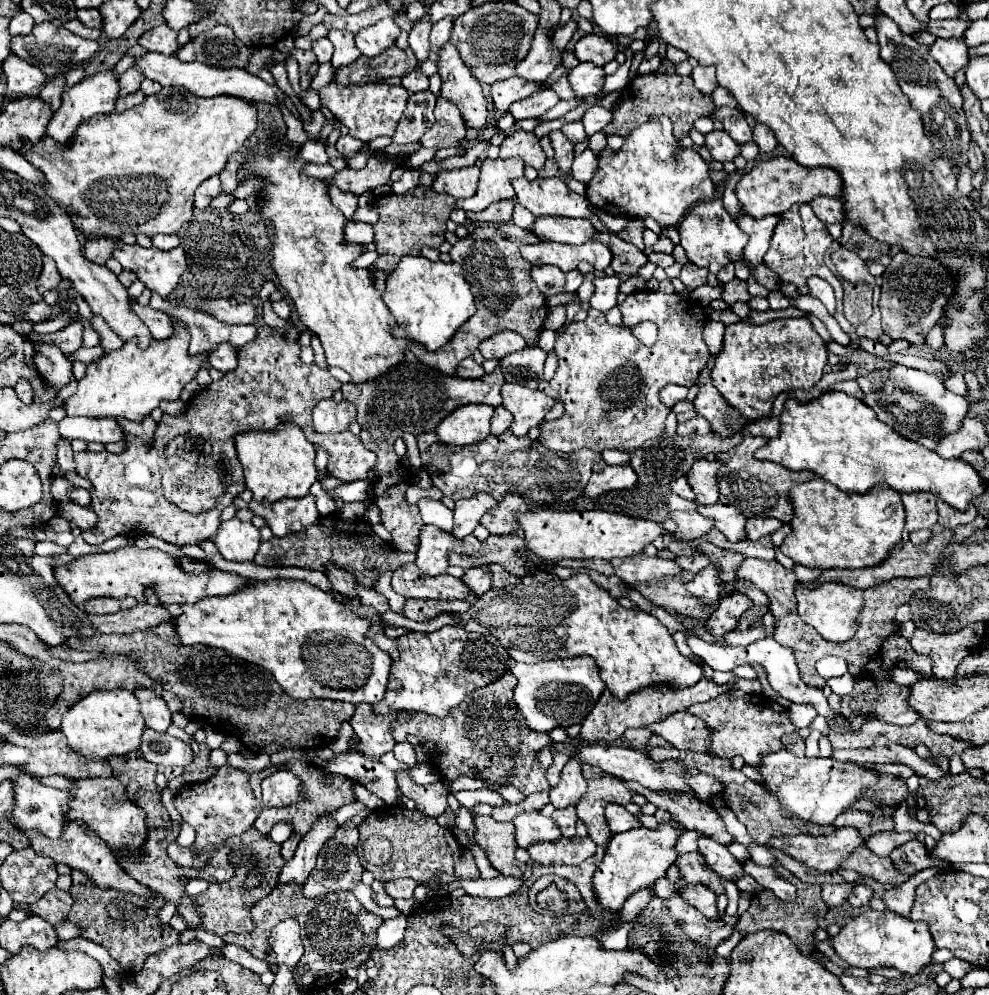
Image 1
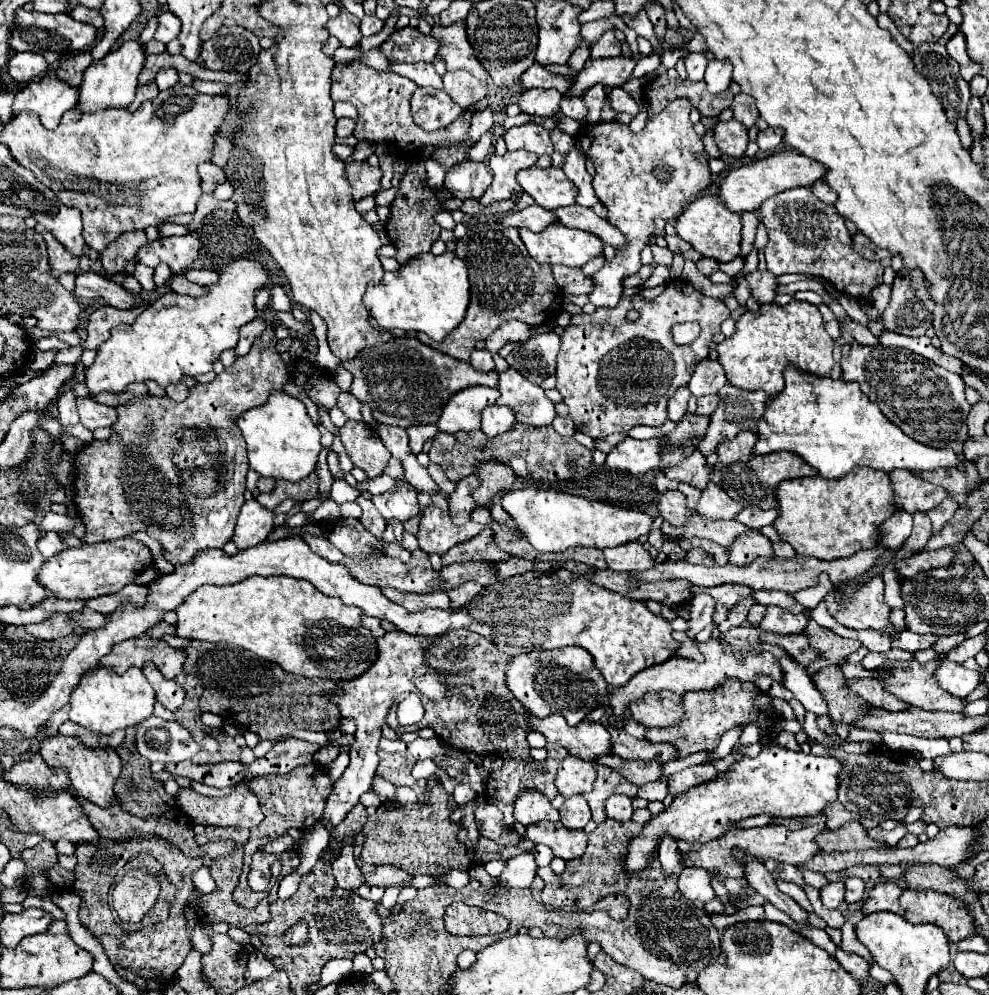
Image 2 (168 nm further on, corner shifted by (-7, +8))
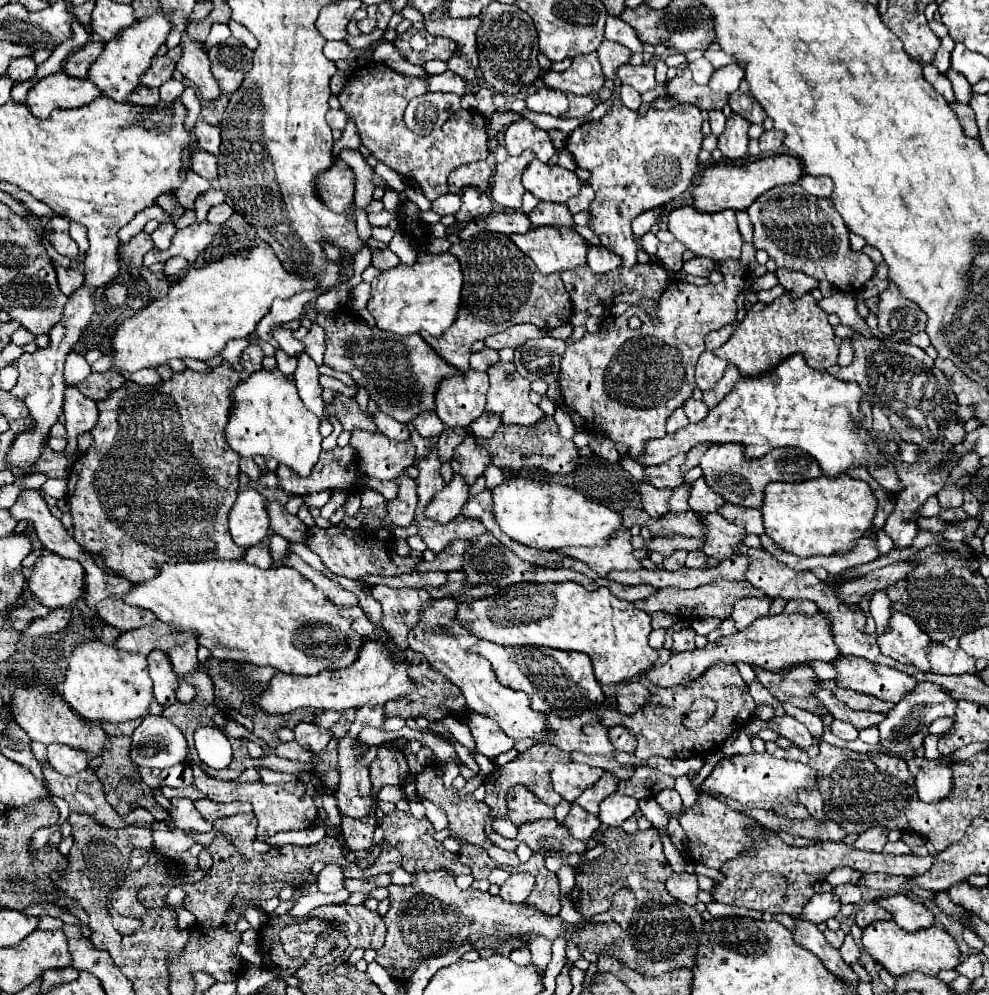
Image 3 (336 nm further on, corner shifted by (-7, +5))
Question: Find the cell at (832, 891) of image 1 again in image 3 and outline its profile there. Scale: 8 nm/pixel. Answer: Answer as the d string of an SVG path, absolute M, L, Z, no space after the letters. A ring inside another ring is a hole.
M820 893L820 895L814 895L808 905L804 907L802 911L802 919L808 919L812 923L822 923L822 921L828 921L830 917L836 917L840 911L840 897L836 893Z

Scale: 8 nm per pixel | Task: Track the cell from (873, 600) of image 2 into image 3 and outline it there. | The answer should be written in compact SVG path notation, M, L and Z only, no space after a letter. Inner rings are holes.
M890 607L890 619L884 627L884 633L876 635L882 655L888 655L900 663L910 663L918 671L928 673L930 663L924 649L930 645L928 635L904 613L896 613Z

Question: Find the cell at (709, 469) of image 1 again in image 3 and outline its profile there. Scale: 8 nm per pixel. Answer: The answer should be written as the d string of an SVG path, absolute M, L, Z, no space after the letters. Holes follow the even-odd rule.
M678 455L674 459L670 459L668 463L656 465L656 467L646 467L646 481L654 487L668 487L668 489L676 489L680 485L686 485L684 473L680 471L682 463L686 461L686 455Z

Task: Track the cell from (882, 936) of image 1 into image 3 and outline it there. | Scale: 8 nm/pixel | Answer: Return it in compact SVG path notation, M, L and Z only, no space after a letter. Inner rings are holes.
M874 921L864 929L862 947L896 979L914 971L920 971L924 975L938 975L942 969L954 969L960 963L960 951L956 941L940 927L908 933L894 921Z

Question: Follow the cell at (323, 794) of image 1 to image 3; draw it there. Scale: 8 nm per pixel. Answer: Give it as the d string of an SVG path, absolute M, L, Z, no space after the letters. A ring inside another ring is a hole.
M192 765L194 769L194 785L212 801L250 801L254 805L254 815L258 819L258 841L266 841L270 835L276 835L278 831L298 831L314 827L316 823L316 803L306 793L304 785L298 781L290 781L286 785L266 785L266 783L234 783L234 781L220 781L208 777L198 765Z

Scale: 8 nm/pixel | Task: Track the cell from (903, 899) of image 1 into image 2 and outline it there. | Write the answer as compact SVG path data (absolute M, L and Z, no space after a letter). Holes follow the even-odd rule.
M878 882L874 890L870 890L862 914L872 914L872 912L894 912L894 914L904 914L904 910L898 904L898 898L902 894L902 888L894 882Z

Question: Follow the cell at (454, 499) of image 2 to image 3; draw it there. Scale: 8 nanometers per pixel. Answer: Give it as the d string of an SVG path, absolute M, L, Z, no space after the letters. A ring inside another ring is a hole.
M454 475L452 481L440 491L440 495L436 495L430 507L426 507L426 515L442 525L454 521L468 501L468 489L470 487L464 483L464 479Z

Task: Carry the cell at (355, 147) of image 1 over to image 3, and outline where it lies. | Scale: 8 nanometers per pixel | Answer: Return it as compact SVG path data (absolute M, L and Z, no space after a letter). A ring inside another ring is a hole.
M330 109L328 115L326 115L326 121L328 121L328 125L330 125L332 129L344 131L344 127L346 127L346 115L344 115L344 111L334 111L334 109Z

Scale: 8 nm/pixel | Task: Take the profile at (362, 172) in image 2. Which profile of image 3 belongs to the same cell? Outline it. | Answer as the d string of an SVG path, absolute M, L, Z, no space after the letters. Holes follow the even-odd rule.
M336 159L332 171L326 171L320 177L318 191L332 211L346 213L354 205L354 171Z

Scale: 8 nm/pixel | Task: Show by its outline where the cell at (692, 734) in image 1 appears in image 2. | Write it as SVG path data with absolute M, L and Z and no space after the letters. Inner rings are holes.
M650 692L630 704L630 716L648 728L666 728L680 722L680 716L684 714L682 708L684 704L674 692Z

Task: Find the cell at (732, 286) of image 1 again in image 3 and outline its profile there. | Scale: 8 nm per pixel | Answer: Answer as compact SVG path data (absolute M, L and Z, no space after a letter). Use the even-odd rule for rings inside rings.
M776 269L774 271L778 277L778 283L784 287L786 293L790 293L792 299L802 297L804 293L808 293L810 289L818 287L818 281L804 275L802 271L790 271L790 269Z

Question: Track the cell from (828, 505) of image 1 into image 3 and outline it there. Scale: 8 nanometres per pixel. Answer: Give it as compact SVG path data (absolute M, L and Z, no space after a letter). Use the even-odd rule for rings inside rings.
M840 475L838 479L816 477L800 483L768 483L764 491L764 529L776 545L798 557L850 553L856 541L872 527L878 501L872 487L862 479Z

